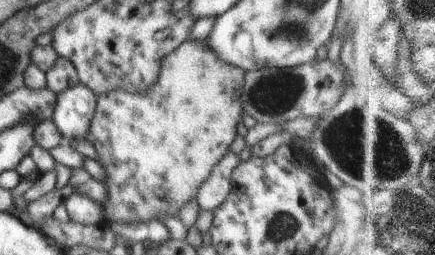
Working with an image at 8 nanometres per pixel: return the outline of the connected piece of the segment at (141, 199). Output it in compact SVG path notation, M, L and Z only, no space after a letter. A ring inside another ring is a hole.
M191 40L185 41L180 44L172 53L164 56L161 59L160 73L157 80L152 87L149 87L143 93L130 93L125 89L115 89L108 93L103 93L97 96L96 109L87 133L84 138L94 146L96 152L97 162L104 168L106 185L106 194L108 198L101 203L101 208L104 212L106 220L105 224L123 223L131 224L137 221L151 222L160 221L162 218L178 217L182 206L185 206L191 200L197 198L200 186L210 177L214 166L226 155L230 150L230 146L237 135L237 124L244 116L240 105L240 88L245 80L245 74L241 69L226 65L221 62L210 50L209 47L203 42L195 42Z

